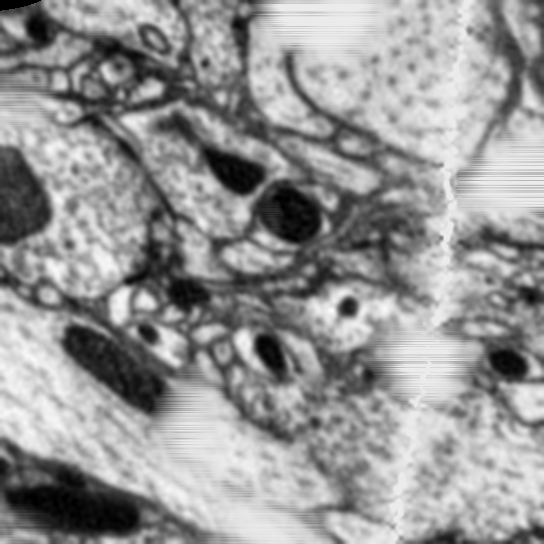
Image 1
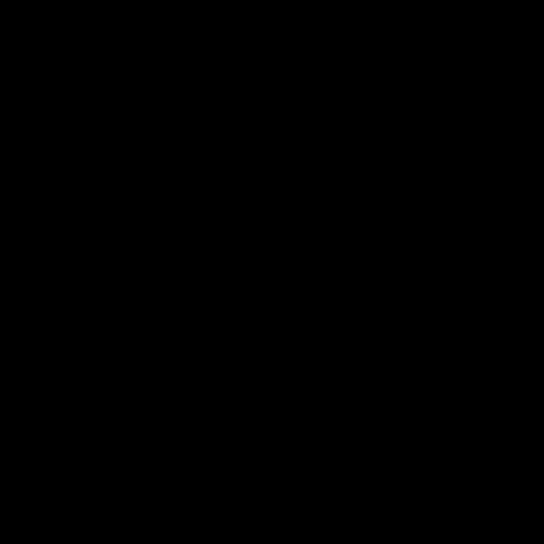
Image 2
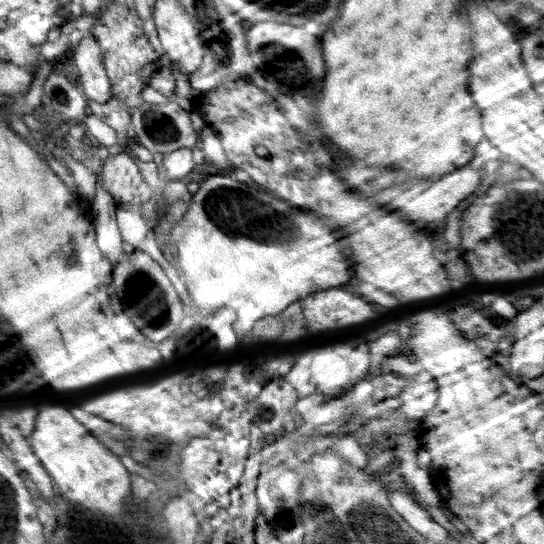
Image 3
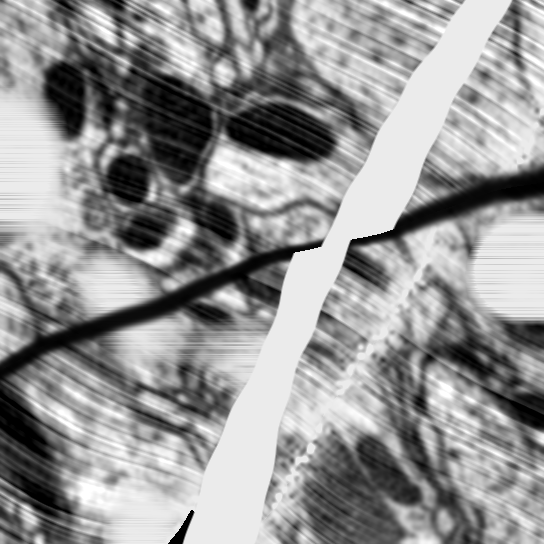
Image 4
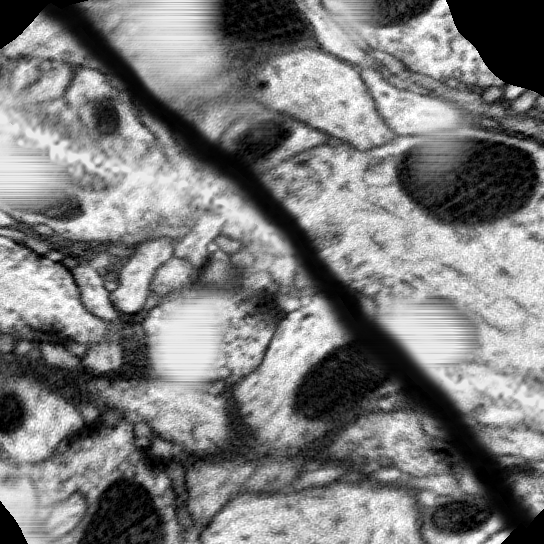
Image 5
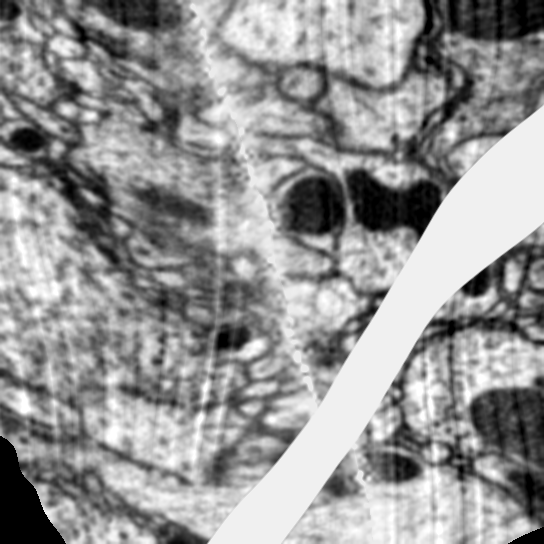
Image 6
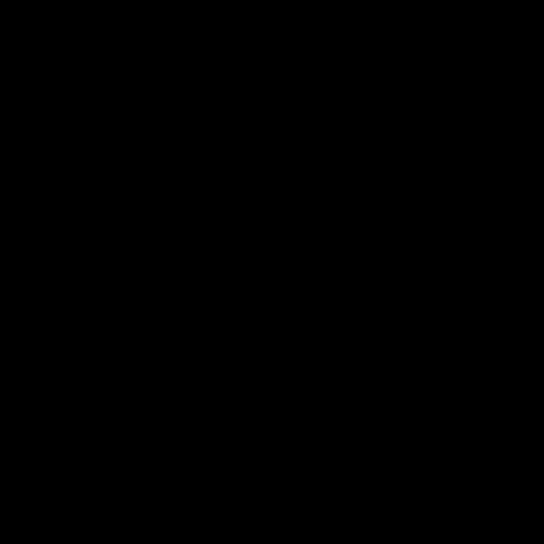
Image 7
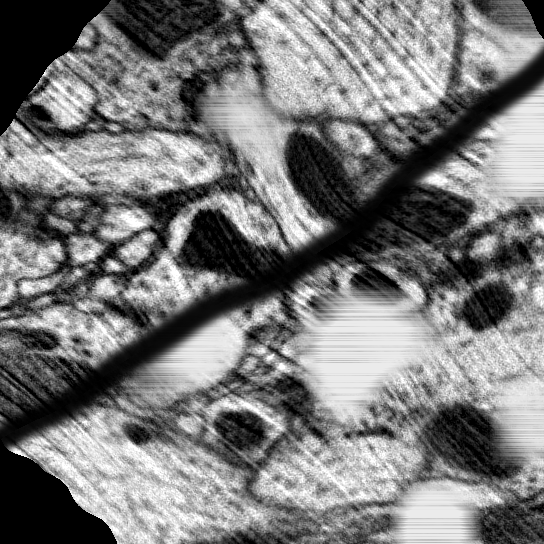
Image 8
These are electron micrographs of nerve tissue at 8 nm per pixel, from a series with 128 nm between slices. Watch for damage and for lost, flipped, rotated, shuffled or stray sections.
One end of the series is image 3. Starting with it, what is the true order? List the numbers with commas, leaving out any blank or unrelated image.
3, 5, 4, 8, 6, 1

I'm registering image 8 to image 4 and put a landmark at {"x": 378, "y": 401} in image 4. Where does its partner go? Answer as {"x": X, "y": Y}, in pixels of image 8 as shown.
{"x": 77, "y": 312}

